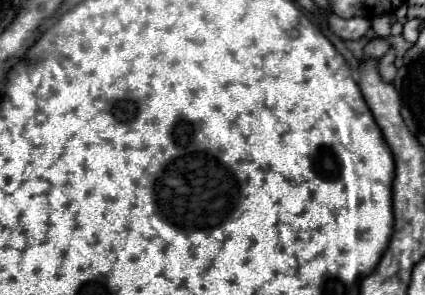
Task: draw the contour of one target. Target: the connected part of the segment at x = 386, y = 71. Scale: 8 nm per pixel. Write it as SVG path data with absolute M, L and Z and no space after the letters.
M391 46L389 48L389 52L379 60L379 72L381 72L381 76L383 76L383 80L387 80L387 82L393 82L393 78L395 78L395 74L397 74L397 68L395 68L395 48Z

